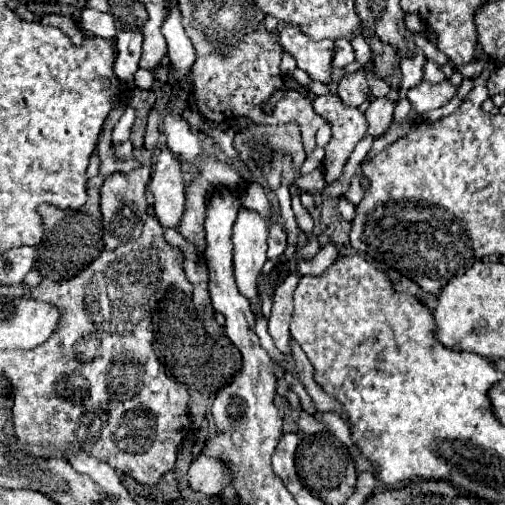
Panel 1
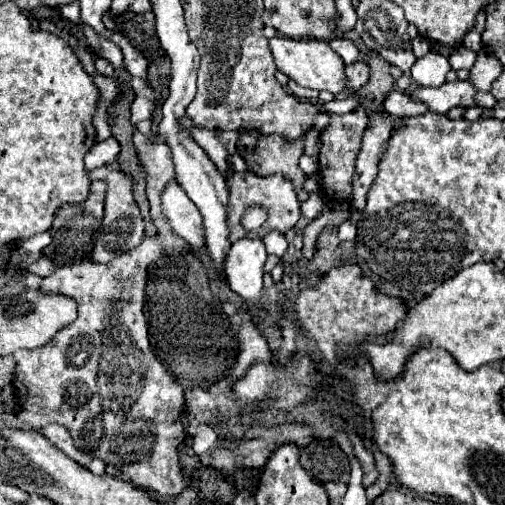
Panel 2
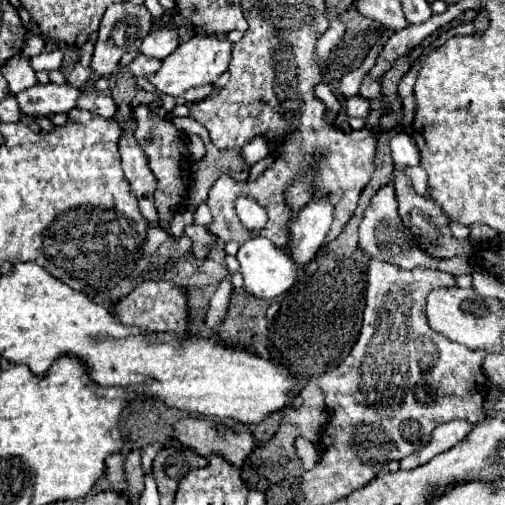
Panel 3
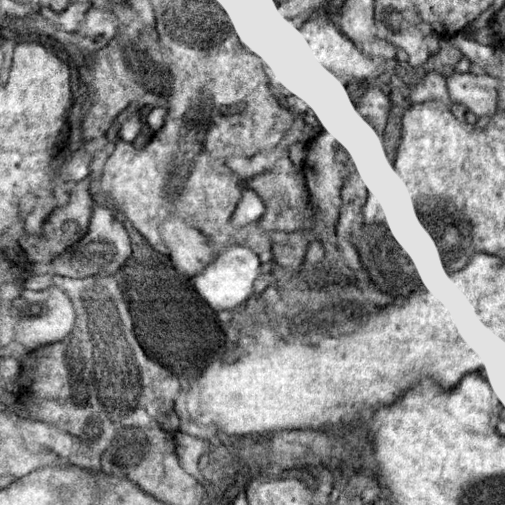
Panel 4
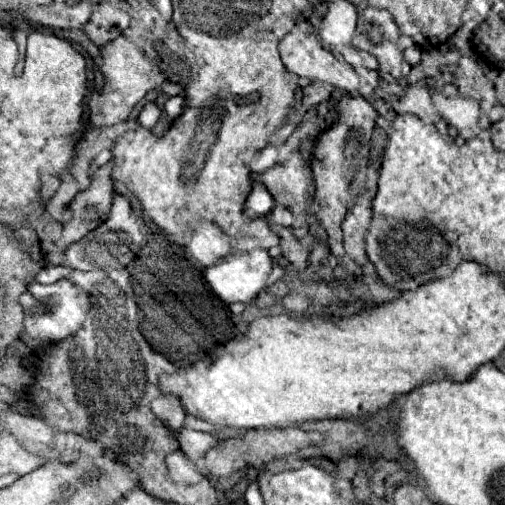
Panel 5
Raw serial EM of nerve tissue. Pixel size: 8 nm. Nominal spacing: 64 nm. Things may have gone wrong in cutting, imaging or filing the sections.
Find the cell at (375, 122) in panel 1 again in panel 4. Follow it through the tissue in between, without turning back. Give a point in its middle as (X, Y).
(354, 196)

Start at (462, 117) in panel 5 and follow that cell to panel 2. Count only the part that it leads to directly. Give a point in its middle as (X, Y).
(460, 94)

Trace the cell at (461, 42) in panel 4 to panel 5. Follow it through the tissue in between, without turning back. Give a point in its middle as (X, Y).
(470, 72)

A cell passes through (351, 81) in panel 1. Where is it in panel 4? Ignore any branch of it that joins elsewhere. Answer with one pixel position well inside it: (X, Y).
(379, 48)

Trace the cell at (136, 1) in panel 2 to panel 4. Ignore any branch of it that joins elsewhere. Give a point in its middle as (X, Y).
(99, 29)

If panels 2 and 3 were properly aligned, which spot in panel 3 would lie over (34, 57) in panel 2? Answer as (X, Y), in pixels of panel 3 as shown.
(470, 57)

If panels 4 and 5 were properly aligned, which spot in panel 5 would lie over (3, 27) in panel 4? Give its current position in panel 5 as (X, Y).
(16, 18)

